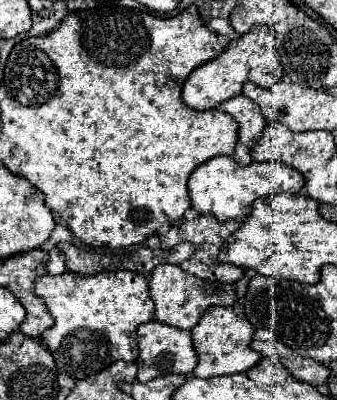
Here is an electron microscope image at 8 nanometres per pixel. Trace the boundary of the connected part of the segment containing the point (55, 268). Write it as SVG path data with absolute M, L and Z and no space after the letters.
M52 247L52 249L48 251L48 255L50 255L50 259L48 259L48 263L46 263L46 271L48 271L50 275L60 275L60 273L64 273L64 271L66 271L66 265L64 265L64 255L62 255L62 251L60 251L58 247Z

